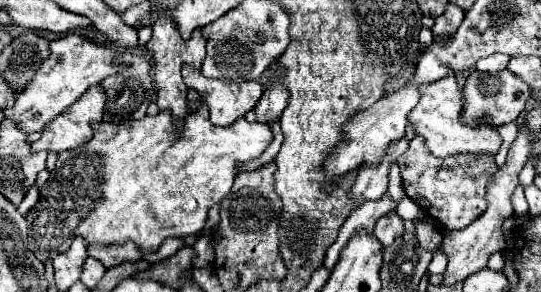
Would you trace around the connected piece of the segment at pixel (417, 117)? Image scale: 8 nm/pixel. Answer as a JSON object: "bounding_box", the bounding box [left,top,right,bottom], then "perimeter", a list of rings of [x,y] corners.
{"bounding_box":[407,73,501,157],"perimeter":[[[449,73],[447,77],[429,83],[429,85],[421,85],[419,87],[419,103],[413,107],[413,111],[407,117],[407,123],[413,125],[415,133],[421,135],[425,139],[427,149],[431,151],[431,155],[435,157],[449,157],[449,155],[459,155],[459,153],[473,153],[473,155],[495,155],[499,151],[501,145],[501,135],[497,133],[495,127],[489,125],[481,125],[477,129],[465,127],[459,119],[459,111],[461,111],[461,89],[455,81],[455,75]]]}

